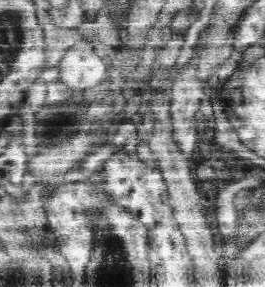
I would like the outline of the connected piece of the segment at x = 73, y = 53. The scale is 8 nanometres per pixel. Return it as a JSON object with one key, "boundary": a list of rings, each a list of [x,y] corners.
{"boundary":[[[85,42],[71,47],[66,52],[68,56],[57,64],[62,66],[62,80],[68,82],[68,86],[82,91],[98,86],[104,78],[108,78],[108,68],[102,60],[102,53],[96,50],[96,45]]]}

